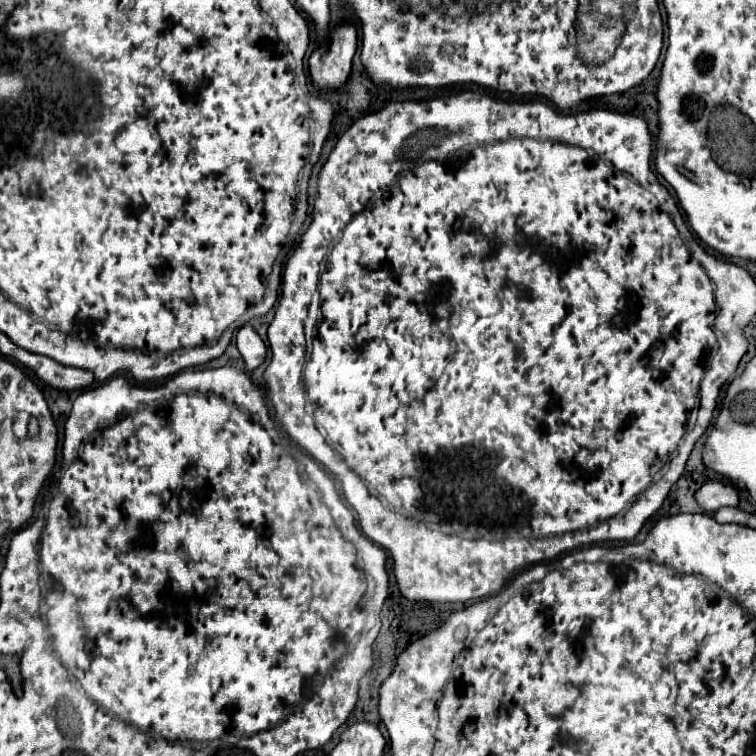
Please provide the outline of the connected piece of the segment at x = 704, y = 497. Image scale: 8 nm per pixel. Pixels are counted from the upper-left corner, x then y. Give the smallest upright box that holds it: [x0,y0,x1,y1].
[694,481,738,513]

